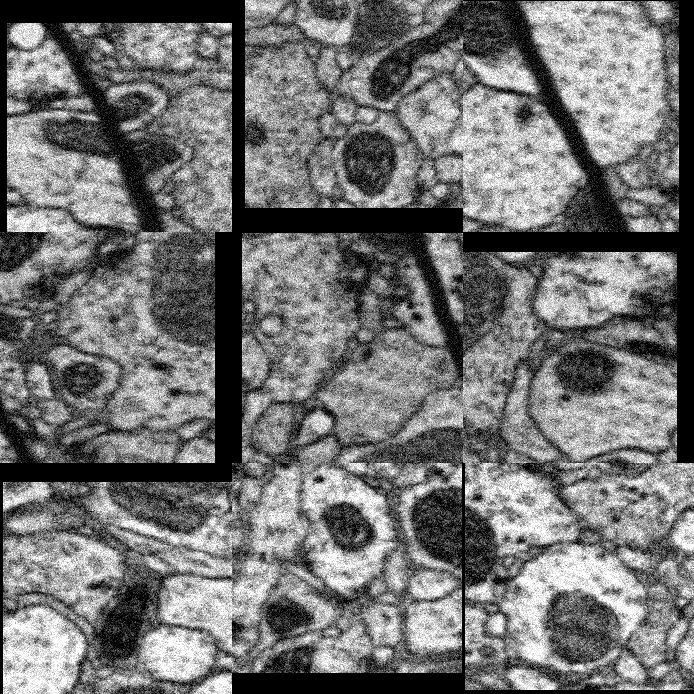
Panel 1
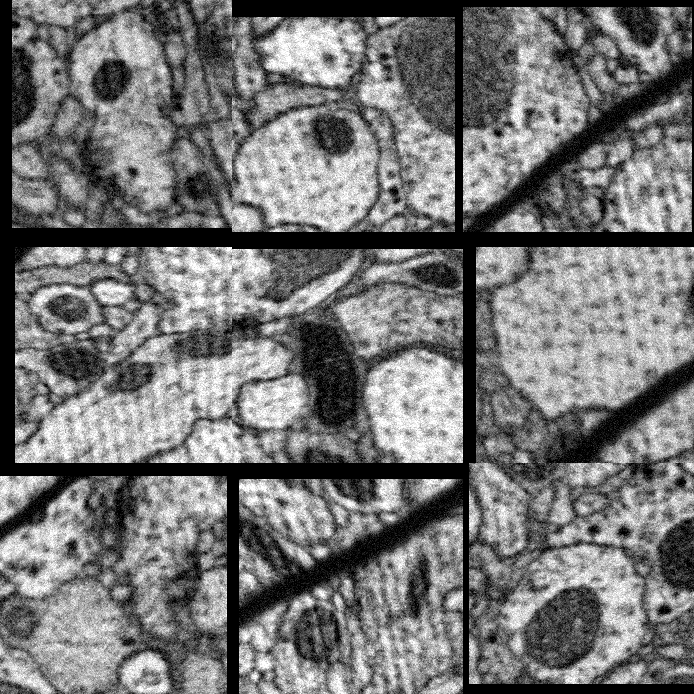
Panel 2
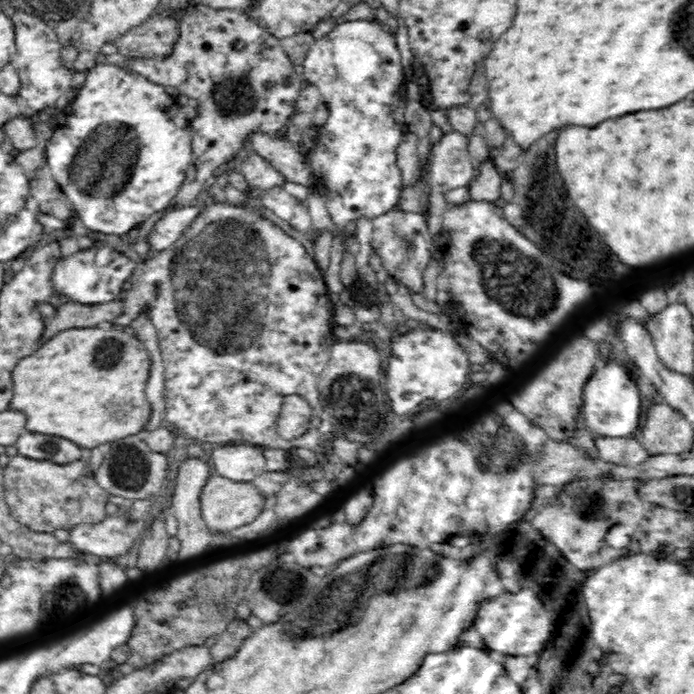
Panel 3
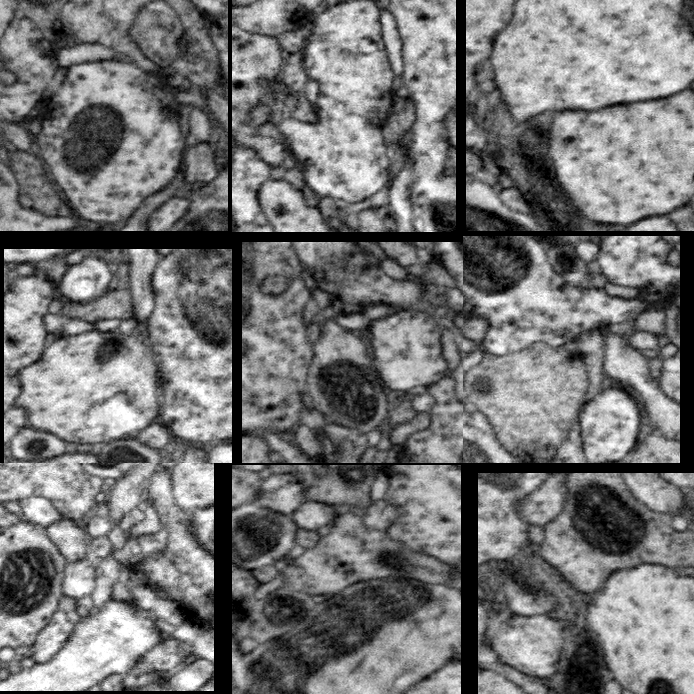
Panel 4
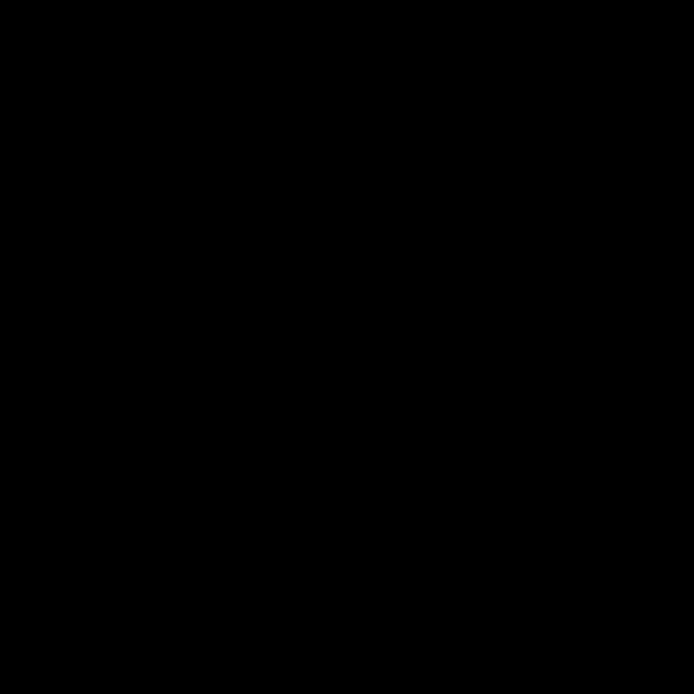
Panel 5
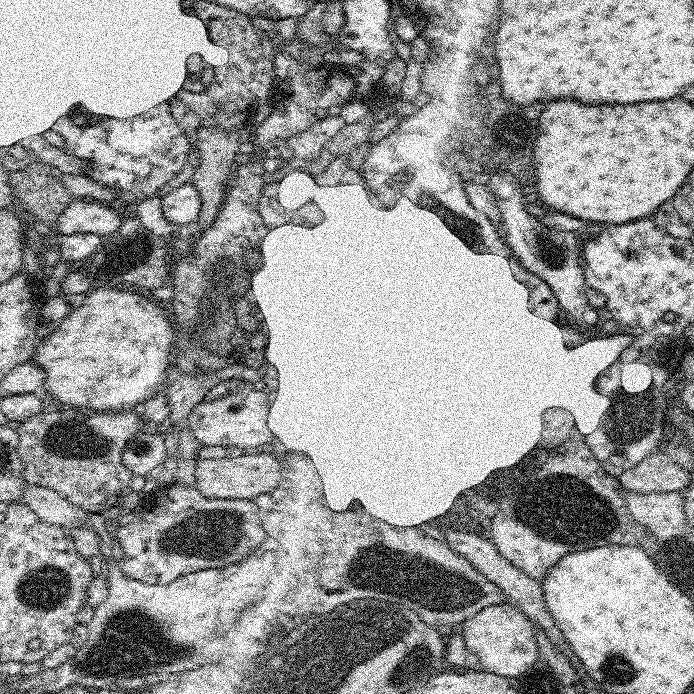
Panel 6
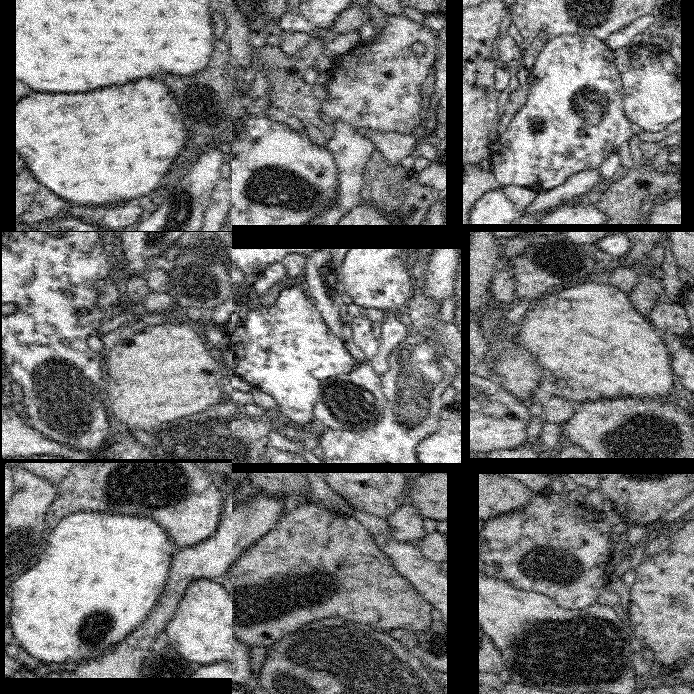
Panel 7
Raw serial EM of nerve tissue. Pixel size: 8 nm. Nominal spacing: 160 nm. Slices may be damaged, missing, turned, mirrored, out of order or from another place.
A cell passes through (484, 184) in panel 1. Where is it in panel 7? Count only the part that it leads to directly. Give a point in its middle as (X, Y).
(113, 145)

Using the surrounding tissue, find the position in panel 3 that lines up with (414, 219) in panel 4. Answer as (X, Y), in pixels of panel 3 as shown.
(431, 237)

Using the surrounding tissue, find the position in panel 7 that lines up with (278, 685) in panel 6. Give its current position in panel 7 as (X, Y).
(418, 693)

